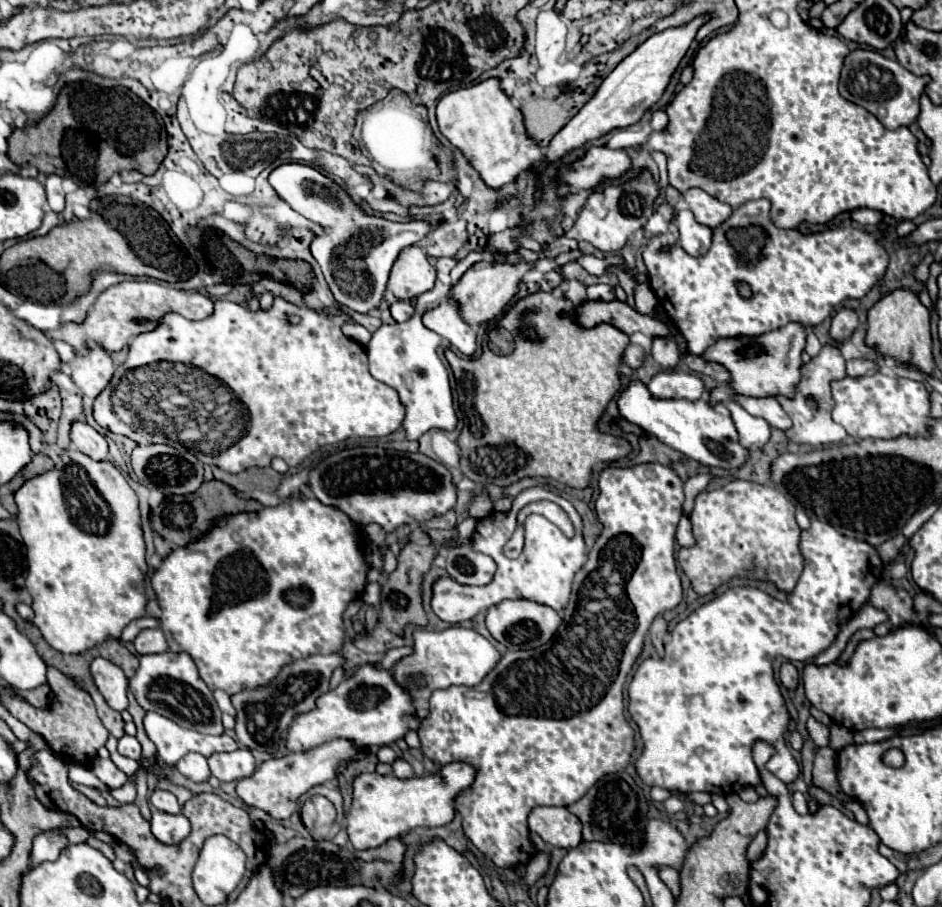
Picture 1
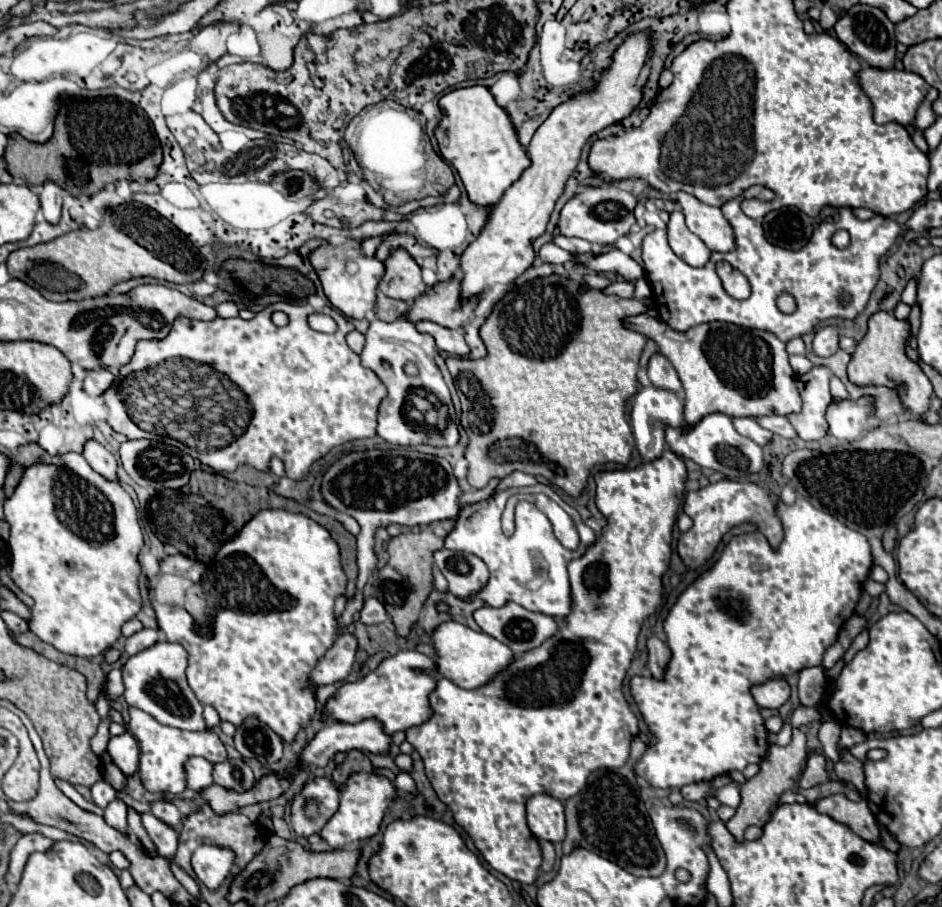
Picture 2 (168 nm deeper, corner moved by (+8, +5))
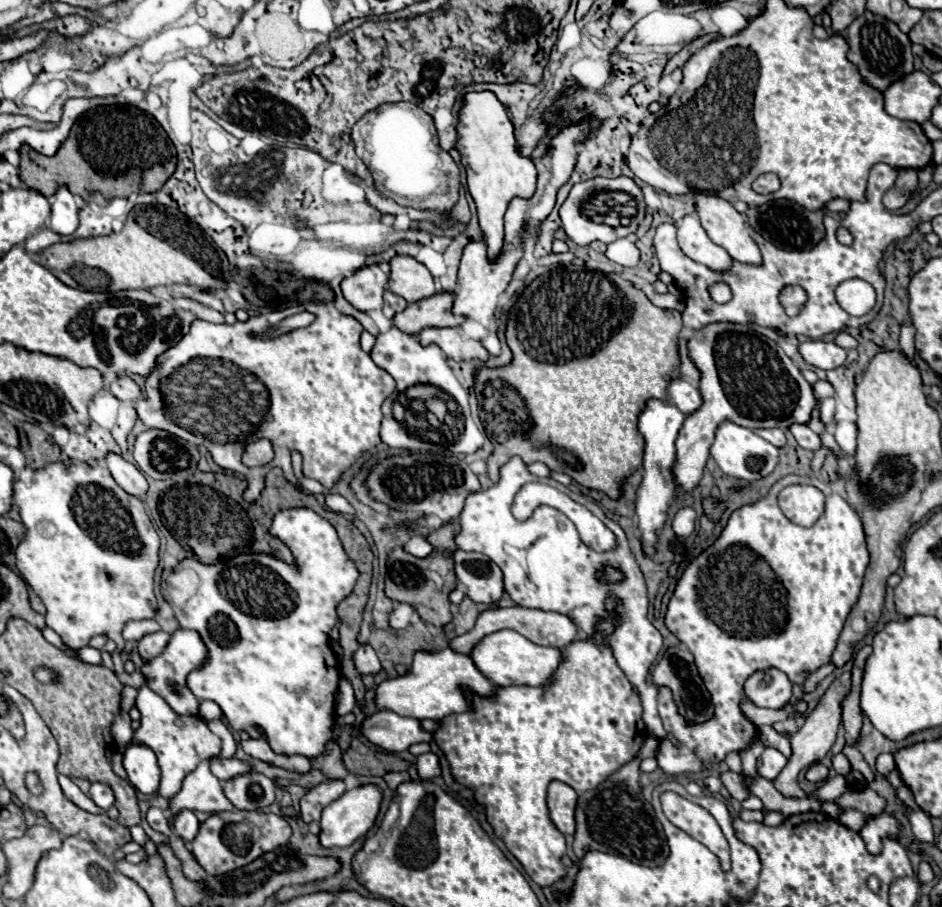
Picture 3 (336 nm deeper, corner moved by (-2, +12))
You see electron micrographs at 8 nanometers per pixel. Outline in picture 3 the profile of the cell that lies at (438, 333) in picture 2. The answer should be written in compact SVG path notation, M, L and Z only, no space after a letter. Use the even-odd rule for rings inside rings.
M446 327L446 329L424 329L420 335L420 345L438 345L446 357L454 361L488 361L488 351L480 345L480 341L464 341L458 327Z

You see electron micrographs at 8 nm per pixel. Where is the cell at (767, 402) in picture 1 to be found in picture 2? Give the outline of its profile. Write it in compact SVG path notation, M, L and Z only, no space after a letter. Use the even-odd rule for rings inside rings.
M768 414L768 416L758 416L756 422L774 432L774 434L780 434L784 438L796 438L796 430L792 428L792 424L786 420L786 416L778 416L778 414Z

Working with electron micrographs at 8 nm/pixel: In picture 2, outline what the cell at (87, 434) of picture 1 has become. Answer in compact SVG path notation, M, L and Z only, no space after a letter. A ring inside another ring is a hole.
M88 440L84 444L84 452L82 456L86 458L86 462L104 478L108 480L118 480L116 478L116 458L112 452L108 452L100 442L96 440Z

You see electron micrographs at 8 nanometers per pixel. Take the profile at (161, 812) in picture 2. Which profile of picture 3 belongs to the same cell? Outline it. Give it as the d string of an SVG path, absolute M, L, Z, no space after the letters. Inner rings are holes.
M182 811L182 813L176 815L174 833L176 833L184 843L190 843L190 841L198 835L198 829L200 829L200 821L196 819L194 811Z

